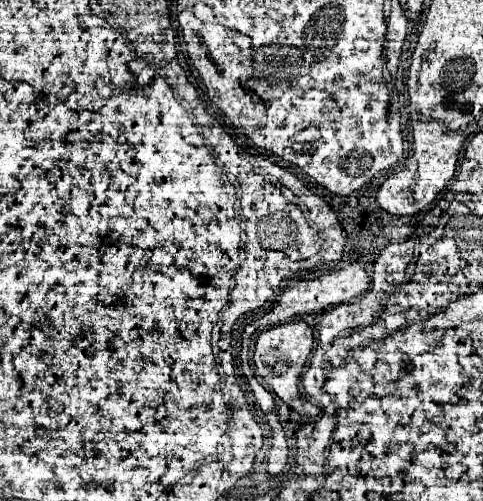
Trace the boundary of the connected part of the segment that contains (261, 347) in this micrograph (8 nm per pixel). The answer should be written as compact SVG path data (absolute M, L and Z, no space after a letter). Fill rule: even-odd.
M294 321L294 323L266 329L258 335L258 341L256 341L256 351L254 351L256 373L266 381L270 391L289 403L300 396L300 379L302 379L304 367L309 361L313 347L313 330L304 321Z

